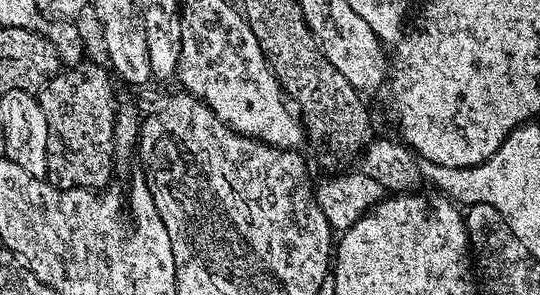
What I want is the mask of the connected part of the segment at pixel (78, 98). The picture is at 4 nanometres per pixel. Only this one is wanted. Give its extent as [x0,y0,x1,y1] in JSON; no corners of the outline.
[39,61,119,187]

